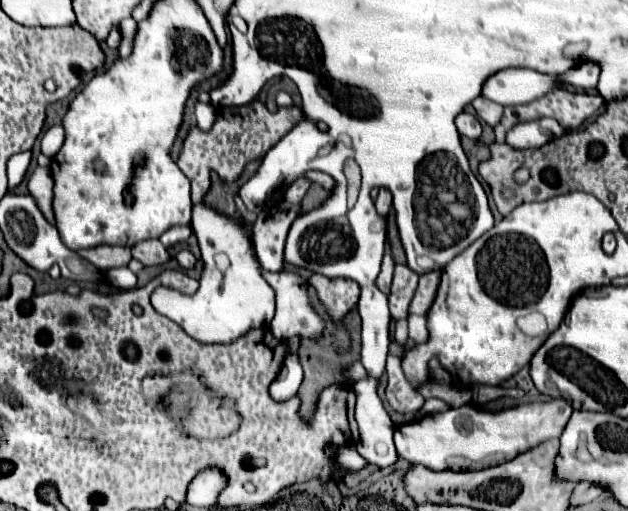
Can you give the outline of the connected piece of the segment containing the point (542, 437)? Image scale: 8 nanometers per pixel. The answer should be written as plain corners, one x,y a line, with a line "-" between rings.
561,400
549,402
531,402
521,404
501,412
487,412
475,408
473,404
465,404
459,408
451,408
447,412
423,416
415,422
399,424
395,428
395,448
397,454
407,462
423,464
429,470
481,470
489,466
503,464
505,460
513,460
521,452
549,440
559,438
567,420
571,418
573,408

